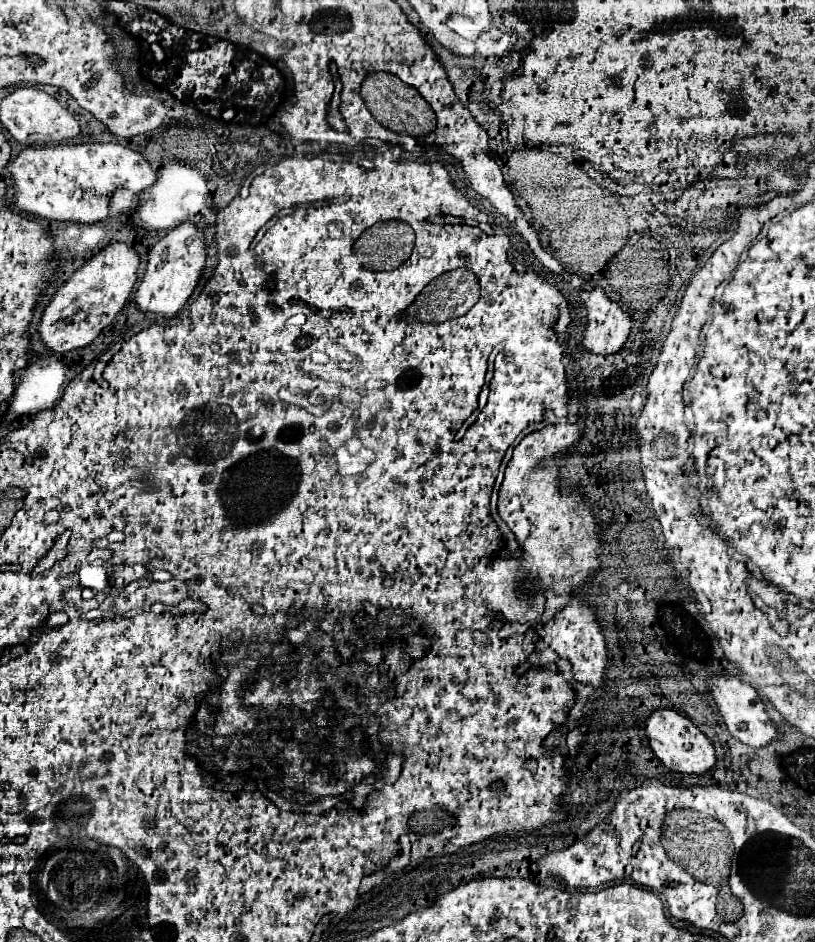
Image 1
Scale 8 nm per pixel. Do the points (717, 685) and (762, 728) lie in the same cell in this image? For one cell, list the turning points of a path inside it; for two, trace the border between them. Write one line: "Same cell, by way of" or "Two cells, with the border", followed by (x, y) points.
Same cell, by way of (736, 709)

